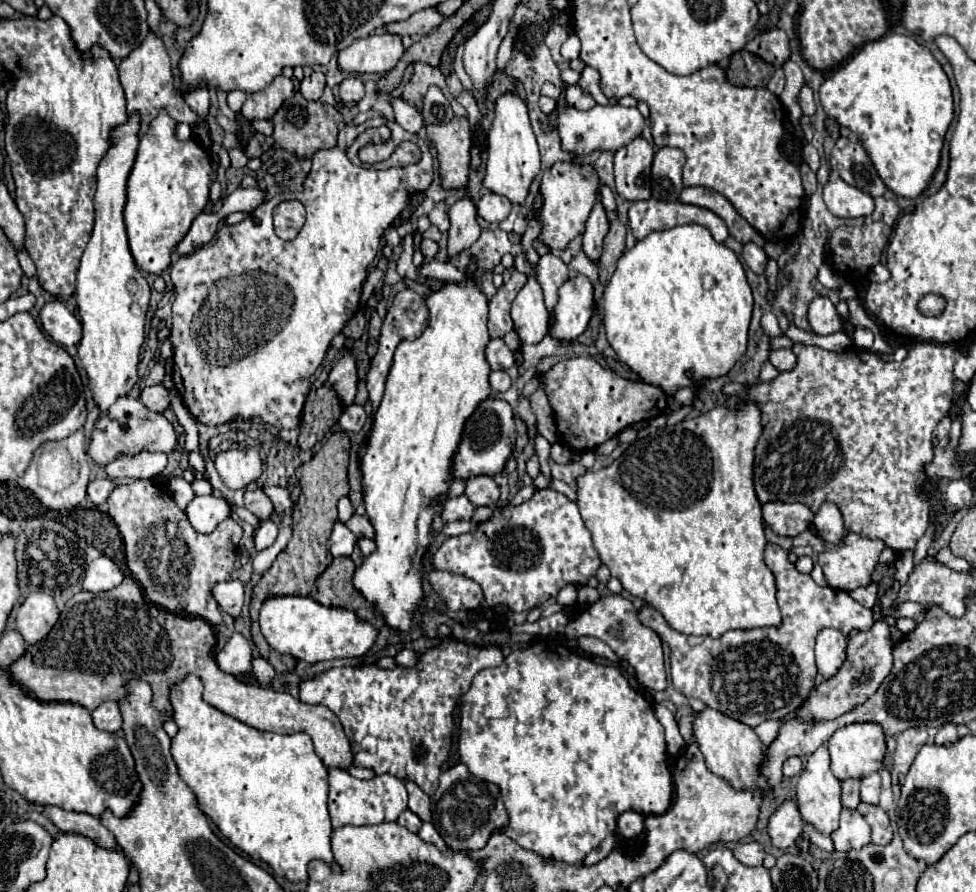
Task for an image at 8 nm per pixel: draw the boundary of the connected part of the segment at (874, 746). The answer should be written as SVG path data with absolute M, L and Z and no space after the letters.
M852 723L846 727L840 727L828 741L828 751L830 751L830 769L832 773L844 781L850 777L866 777L870 773L876 773L882 765L884 753L886 753L886 741L884 741L884 731L878 723Z

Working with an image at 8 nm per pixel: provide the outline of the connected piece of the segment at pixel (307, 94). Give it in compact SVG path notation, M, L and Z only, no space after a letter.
M314 71L310 77L304 77L304 81L300 85L300 93L308 101L318 101L320 95L322 95L322 91L324 91L324 87L326 87L324 75L318 73L318 71Z

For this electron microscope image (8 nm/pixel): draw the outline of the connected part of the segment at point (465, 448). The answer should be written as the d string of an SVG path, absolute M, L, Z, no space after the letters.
M494 397L482 401L480 407L474 411L474 421L472 417L466 421L462 443L454 457L454 467L452 467L454 479L470 479L476 475L494 477L504 469L514 449L514 441L516 441L516 427L510 405L504 399L494 399Z

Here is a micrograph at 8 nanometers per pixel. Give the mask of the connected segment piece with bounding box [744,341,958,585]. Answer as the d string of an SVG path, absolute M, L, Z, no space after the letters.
M916 341L916 343L908 343L908 357L900 363L892 361L892 363L884 363L880 361L872 351L844 351L844 353L832 353L832 351L824 351L820 347L814 345L800 345L796 343L792 347L792 351L798 357L798 365L792 371L780 373L776 379L766 381L758 387L752 387L748 391L748 395L744 399L756 401L762 409L762 437L756 445L756 461L754 461L754 487L756 487L756 495L760 503L768 503L768 501L788 501L788 503L804 503L808 505L812 511L818 511L820 503L824 501L834 501L844 517L844 525L848 531L866 535L870 539L880 539L884 541L884 545L888 545L890 549L894 549L896 553L896 561L892 561L892 565L896 567L896 575L894 579L904 585L908 581L908 575L914 567L914 549L918 539L926 533L928 525L930 525L930 497L926 493L926 485L928 485L928 477L926 477L926 465L932 463L934 459L934 445L932 445L932 431L938 425L938 421L948 413L950 403L952 403L952 385L954 385L954 375L952 375L952 367L954 367L954 357L958 347L954 343L942 345L942 343L928 343L928 341Z

